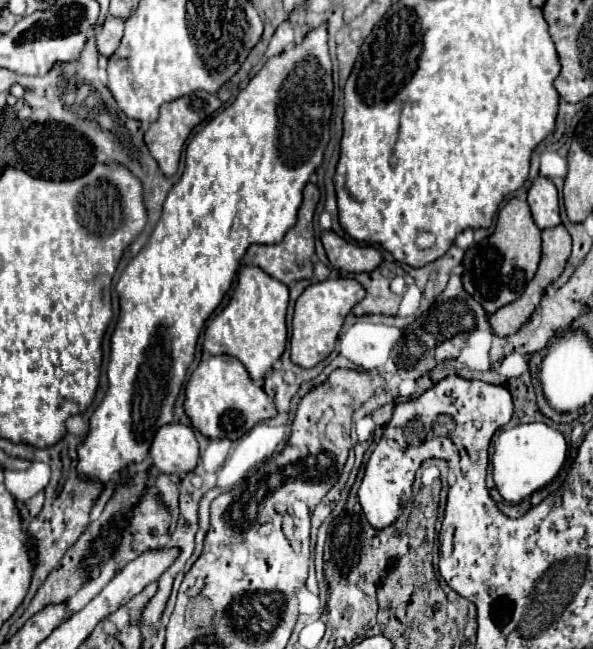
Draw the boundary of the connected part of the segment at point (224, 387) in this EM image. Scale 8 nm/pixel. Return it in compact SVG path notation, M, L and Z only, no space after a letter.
M211 355L201 359L185 385L183 409L191 419L191 425L209 439L239 439L255 423L277 415L273 399L257 387L241 361L231 355Z

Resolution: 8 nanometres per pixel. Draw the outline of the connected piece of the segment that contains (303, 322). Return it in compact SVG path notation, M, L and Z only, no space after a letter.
M351 277L325 279L315 285L309 285L295 303L293 333L291 333L291 361L303 369L311 369L317 363L321 363L333 351L343 319L353 309L353 305L361 301L361 297L365 297L365 291Z

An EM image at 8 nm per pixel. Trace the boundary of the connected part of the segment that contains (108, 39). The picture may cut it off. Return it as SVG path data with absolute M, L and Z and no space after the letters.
M107 17L101 25L101 31L97 33L99 53L105 57L111 57L119 47L121 37L123 37L123 21L117 17Z

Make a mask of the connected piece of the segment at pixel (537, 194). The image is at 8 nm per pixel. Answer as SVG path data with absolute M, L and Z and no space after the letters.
M537 177L533 181L533 185L527 191L527 201L533 213L533 221L539 229L555 227L561 223L557 189L547 177Z

